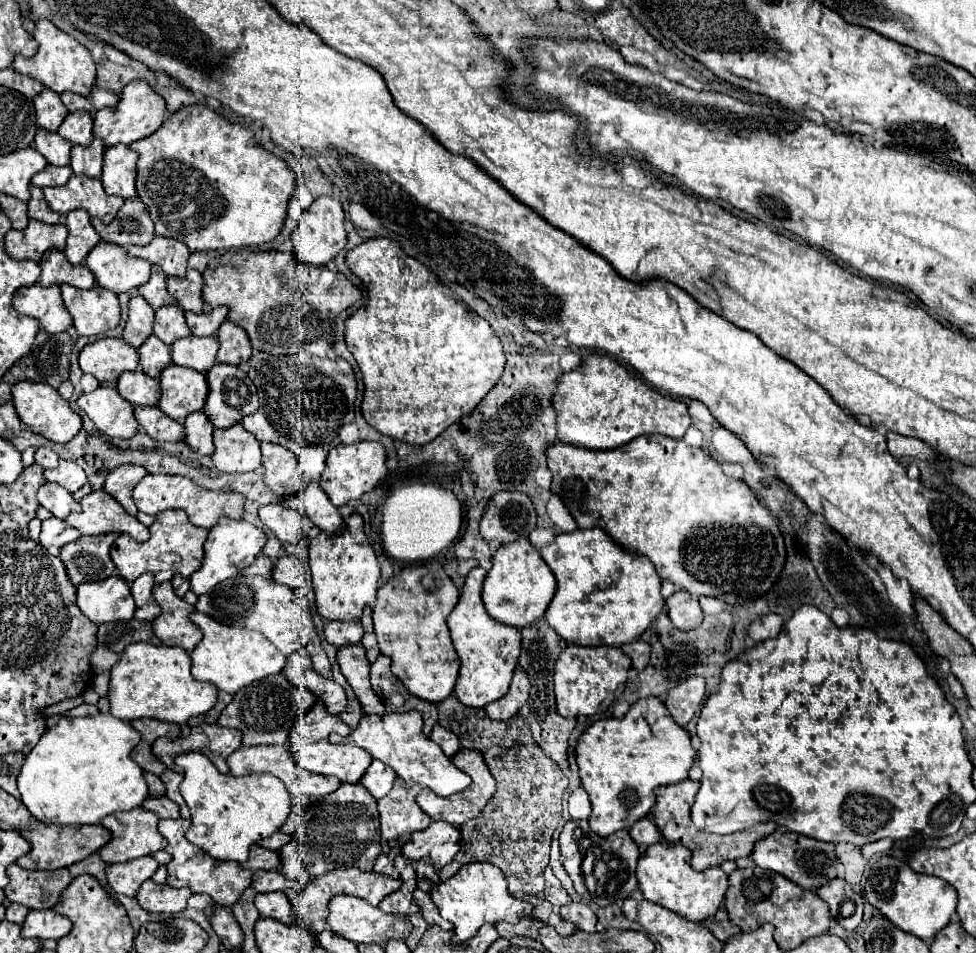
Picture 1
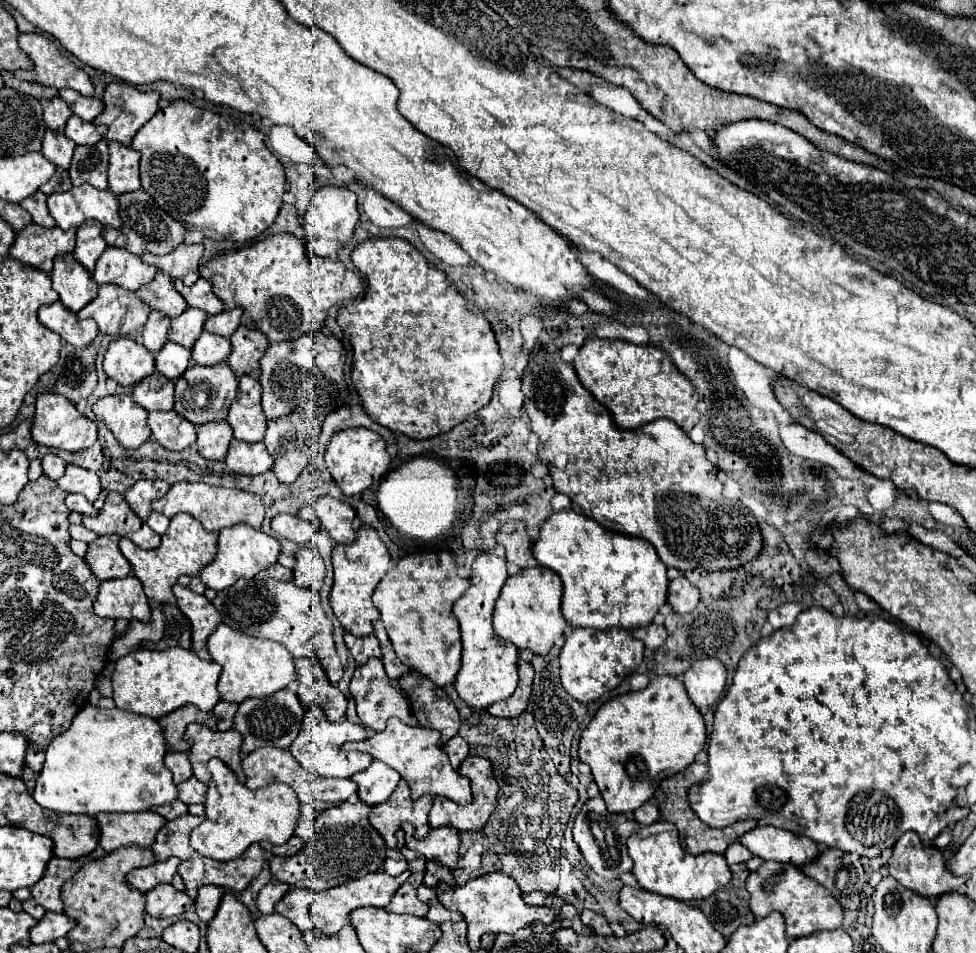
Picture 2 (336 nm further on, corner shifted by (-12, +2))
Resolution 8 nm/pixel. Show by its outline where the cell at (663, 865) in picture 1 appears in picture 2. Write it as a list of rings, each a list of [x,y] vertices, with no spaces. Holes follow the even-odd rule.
[[[661,819],[633,833],[627,839],[627,853],[635,863],[631,873],[635,875],[639,887],[679,901],[695,901],[709,897],[711,893],[715,893],[715,889],[721,889],[723,885],[727,885],[727,881],[731,881],[731,871],[723,855],[717,853],[689,855],[679,845],[675,825]]]

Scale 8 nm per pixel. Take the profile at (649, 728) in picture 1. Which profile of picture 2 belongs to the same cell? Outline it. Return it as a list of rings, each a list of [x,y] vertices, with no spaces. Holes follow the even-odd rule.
[[[665,675],[641,691],[609,699],[581,733],[579,759],[591,767],[607,809],[627,813],[651,799],[665,777],[691,765],[705,739],[703,717],[687,697],[685,685]]]

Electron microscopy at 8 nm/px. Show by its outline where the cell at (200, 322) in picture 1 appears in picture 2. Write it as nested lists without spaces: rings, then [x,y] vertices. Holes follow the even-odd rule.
[[[231,309],[231,311],[223,311],[219,315],[207,317],[205,321],[205,331],[221,335],[221,337],[231,337],[231,333],[239,327],[239,319],[241,319],[241,309]]]

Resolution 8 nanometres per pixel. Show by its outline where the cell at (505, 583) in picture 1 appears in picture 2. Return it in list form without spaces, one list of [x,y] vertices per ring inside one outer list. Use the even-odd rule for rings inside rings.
[[[527,567],[511,575],[497,599],[493,611],[495,633],[517,649],[529,649],[535,655],[547,655],[553,643],[563,635],[567,621],[561,617],[561,579],[545,567]]]

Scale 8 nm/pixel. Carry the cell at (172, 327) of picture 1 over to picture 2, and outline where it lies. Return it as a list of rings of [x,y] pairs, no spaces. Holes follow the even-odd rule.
[[[189,307],[185,313],[181,313],[179,317],[171,319],[169,341],[191,349],[195,345],[195,341],[199,339],[199,335],[203,333],[205,319],[207,319],[207,313],[203,313],[201,309]]]

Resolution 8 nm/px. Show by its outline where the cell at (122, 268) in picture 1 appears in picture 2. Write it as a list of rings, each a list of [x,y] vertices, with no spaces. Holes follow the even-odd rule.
[[[107,247],[103,255],[97,259],[97,267],[93,279],[103,283],[113,283],[129,291],[137,291],[139,287],[147,285],[151,277],[155,277],[155,265],[145,265],[141,257],[127,253],[127,249]]]

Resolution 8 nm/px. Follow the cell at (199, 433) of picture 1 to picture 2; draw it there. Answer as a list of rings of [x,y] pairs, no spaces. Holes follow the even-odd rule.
[[[213,421],[197,427],[199,453],[209,461],[223,461],[231,439],[233,439],[233,431],[227,421]]]

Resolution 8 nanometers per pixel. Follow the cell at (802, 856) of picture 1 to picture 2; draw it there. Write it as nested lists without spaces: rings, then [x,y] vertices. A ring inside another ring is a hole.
[[[755,827],[739,839],[753,855],[765,861],[805,865],[817,857],[817,843],[809,837],[795,835],[777,827]]]

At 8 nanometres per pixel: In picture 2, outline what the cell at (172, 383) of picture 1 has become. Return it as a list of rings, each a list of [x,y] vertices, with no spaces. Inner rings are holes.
[[[217,363],[215,367],[199,367],[191,365],[175,383],[175,411],[195,425],[223,421],[227,417],[227,409],[237,395],[237,375],[231,371],[227,363]]]

